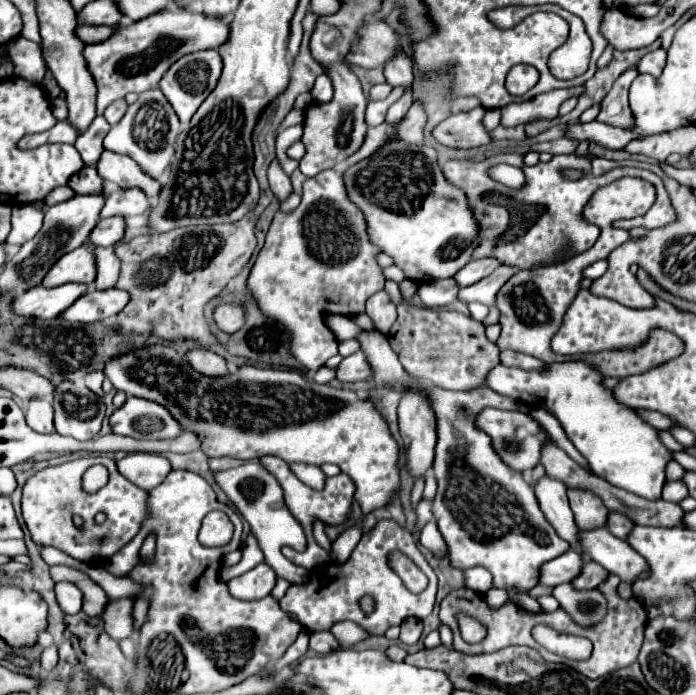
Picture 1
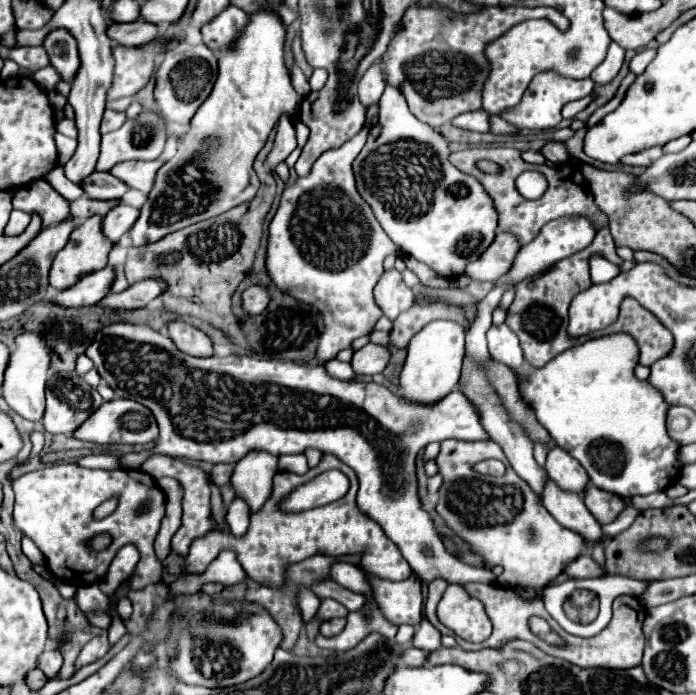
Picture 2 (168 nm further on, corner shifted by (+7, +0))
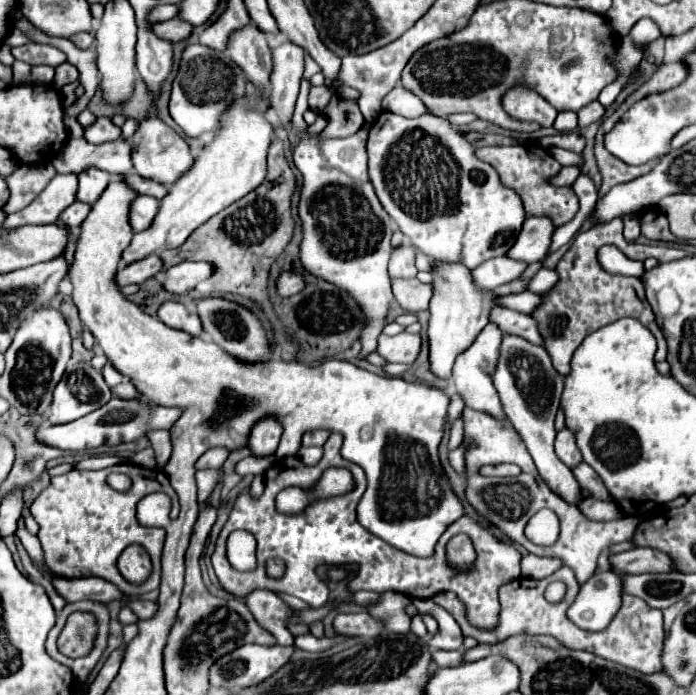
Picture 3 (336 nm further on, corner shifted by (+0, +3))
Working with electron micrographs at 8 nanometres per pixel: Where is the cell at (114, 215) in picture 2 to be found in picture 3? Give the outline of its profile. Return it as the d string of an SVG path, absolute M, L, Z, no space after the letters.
M147 195L137 197L137 201L133 201L133 217L131 217L133 229L135 231L147 229L153 223L157 211L159 211L159 201L155 197L147 197Z

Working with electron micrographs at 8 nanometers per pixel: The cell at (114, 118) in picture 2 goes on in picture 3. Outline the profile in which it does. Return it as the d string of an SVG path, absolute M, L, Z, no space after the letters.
M99 117L91 127L84 129L84 138L95 145L115 141L115 139L119 139L119 135L121 135L121 129L115 127L109 117Z

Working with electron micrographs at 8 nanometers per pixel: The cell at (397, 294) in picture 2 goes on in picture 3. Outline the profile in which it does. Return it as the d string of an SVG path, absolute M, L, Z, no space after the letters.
M403 243L401 247L393 249L391 261L389 261L389 275L391 277L415 277L415 249L409 243Z

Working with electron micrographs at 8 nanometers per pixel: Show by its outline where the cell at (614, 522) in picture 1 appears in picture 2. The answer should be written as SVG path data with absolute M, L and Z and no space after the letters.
M590 486L590 492L586 492L584 496L584 504L600 524L614 522L616 516L624 510L624 504L616 494L604 492L596 486Z

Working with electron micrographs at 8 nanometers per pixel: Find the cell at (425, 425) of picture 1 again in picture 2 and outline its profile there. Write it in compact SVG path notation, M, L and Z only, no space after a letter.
M434 320L426 324L408 344L408 356L400 372L400 396L408 402L432 406L448 396L460 380L464 360L464 330L448 320Z

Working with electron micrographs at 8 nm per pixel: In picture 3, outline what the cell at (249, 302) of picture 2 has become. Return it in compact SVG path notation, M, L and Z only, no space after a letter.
M283 271L281 277L277 279L277 293L281 297L291 297L303 289L305 289L305 279L303 273L299 271Z

